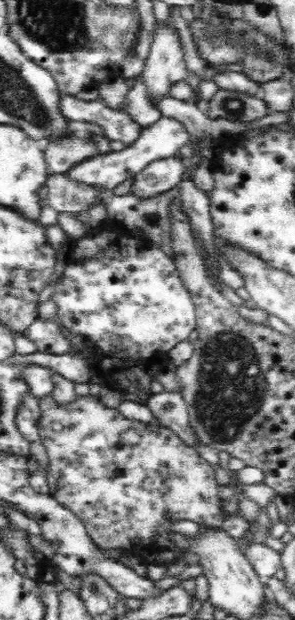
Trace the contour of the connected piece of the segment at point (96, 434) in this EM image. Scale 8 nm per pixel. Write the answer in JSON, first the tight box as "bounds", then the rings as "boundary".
{"bounds":[38,395,227,564],"boundary":[[[50,395],[38,400],[42,412],[40,439],[48,453],[45,472],[54,485],[54,498],[72,510],[98,548],[104,552],[114,548],[128,550],[135,561],[168,564],[184,553],[172,538],[172,522],[189,520],[206,528],[221,529],[227,518],[216,472],[210,462],[180,441],[174,431],[157,422],[144,424],[128,420],[117,409],[107,408],[90,395],[78,397],[70,405],[56,405]]]}

